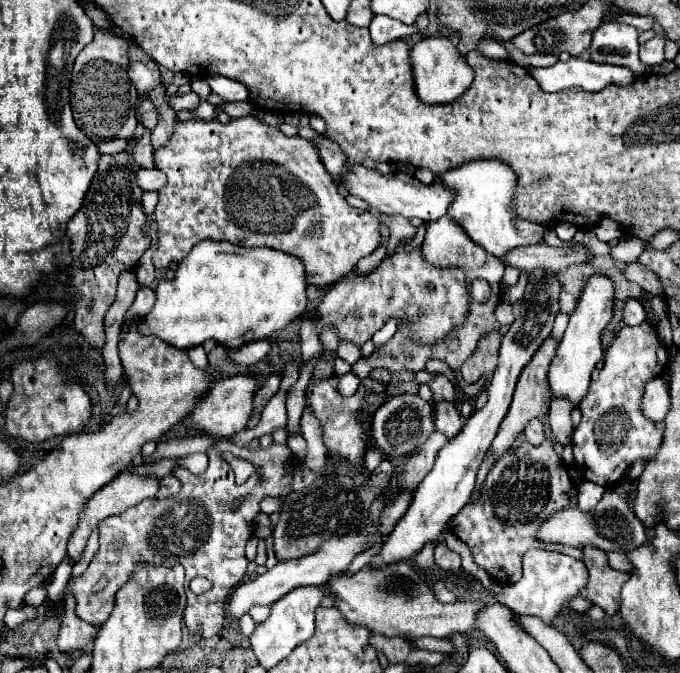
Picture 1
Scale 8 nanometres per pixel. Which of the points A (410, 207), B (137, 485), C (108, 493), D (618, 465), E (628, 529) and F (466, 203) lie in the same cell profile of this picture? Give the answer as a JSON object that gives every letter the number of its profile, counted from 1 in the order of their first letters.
{"A":1,"B":2,"C":2,"D":3,"E":4,"F":5}

